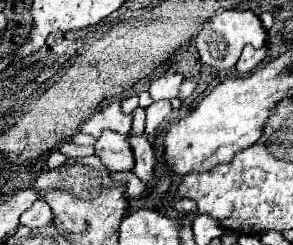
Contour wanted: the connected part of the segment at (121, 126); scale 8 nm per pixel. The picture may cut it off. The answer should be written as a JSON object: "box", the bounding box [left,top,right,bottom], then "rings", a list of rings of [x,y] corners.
{"box":[80,102,132,138],"rings":[[[114,102],[114,104],[104,106],[102,110],[94,112],[88,120],[84,120],[82,126],[80,126],[80,132],[90,134],[94,138],[98,138],[100,132],[106,130],[106,128],[114,130],[114,132],[120,132],[120,134],[128,134],[130,132],[130,124],[132,124],[132,116],[122,114],[120,104]]]}

